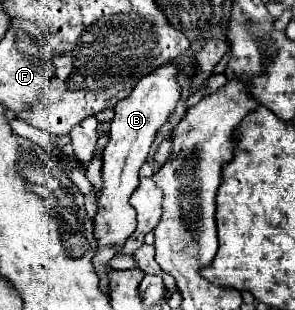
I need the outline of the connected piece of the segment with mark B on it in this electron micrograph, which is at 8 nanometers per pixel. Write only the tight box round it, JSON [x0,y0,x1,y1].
[93,64,181,252]

